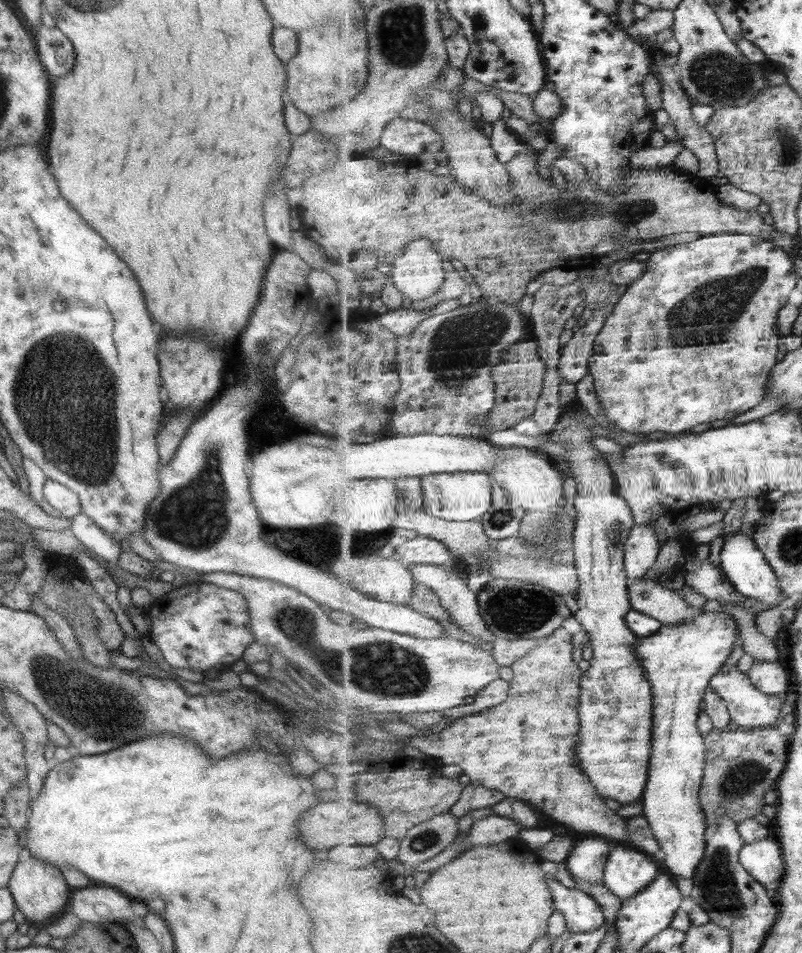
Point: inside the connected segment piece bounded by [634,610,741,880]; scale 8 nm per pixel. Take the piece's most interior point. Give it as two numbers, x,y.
680,661

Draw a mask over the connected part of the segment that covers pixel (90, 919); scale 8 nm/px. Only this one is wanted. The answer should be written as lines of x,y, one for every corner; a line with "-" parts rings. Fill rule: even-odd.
93,886
74,889
67,904
67,912
75,914
87,923
133,922
143,925
143,917
135,915
131,909
132,898
125,898
121,891
113,887

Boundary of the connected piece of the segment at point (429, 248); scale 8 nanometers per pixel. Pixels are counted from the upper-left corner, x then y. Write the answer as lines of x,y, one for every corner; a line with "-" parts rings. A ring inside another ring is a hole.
427,239
408,244
403,257
389,268
389,276
404,298
413,302
427,300
442,289
447,276
447,258

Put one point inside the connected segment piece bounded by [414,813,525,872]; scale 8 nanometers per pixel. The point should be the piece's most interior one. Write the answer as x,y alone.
492,830

